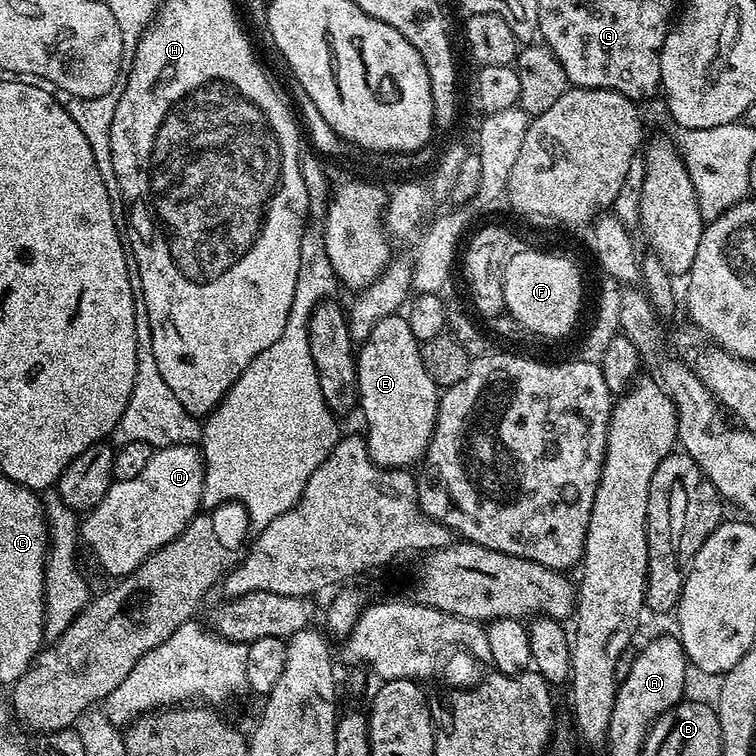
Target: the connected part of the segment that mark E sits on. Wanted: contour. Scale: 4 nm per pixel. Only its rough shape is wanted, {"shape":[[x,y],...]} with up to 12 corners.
{"shape":[[403,315],[359,345],[358,408],[382,470],[423,461],[441,393]]}

